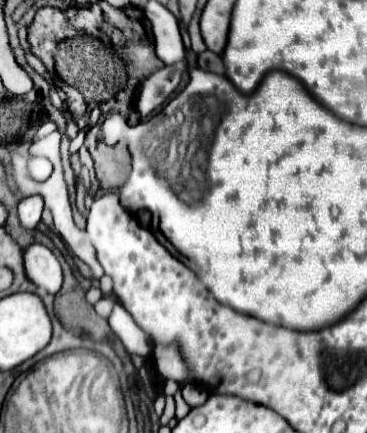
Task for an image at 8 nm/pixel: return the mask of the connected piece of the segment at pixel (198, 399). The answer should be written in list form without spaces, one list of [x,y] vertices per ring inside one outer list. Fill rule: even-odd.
[[[187,383],[187,385],[183,385],[183,387],[181,387],[181,393],[183,393],[183,399],[187,401],[189,407],[203,405],[203,403],[207,401],[207,397],[209,397],[209,391],[201,389],[201,387],[195,385],[195,383]]]

